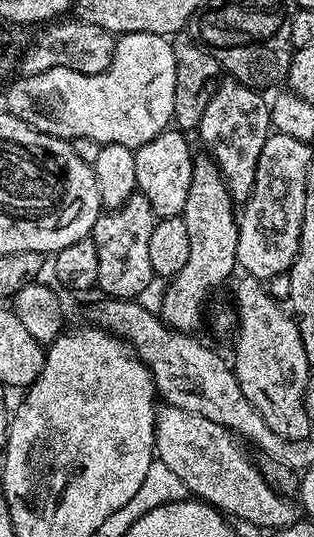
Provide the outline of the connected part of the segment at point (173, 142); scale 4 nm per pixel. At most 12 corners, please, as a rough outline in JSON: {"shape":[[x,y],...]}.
{"shape":[[167,129],[135,150],[137,194],[181,216],[195,152]]}

